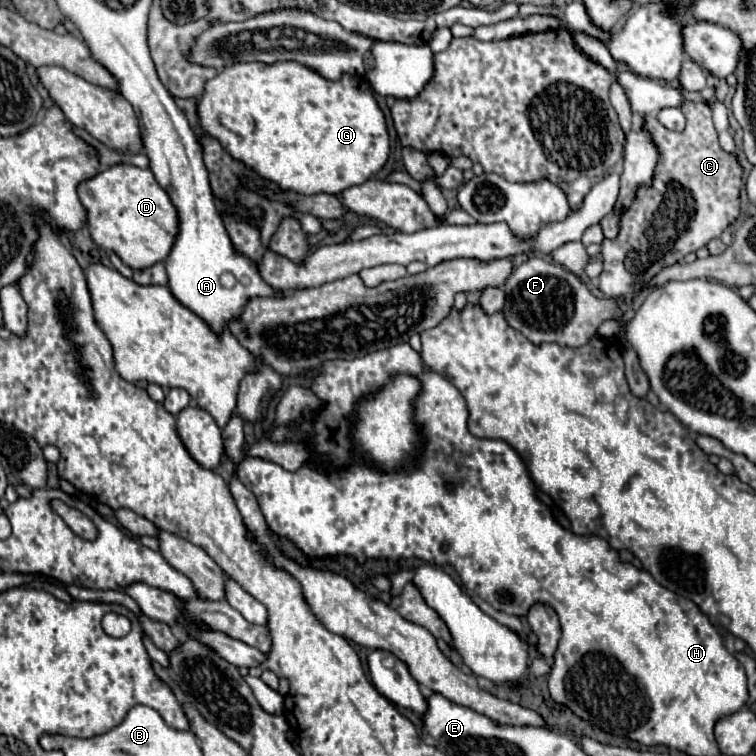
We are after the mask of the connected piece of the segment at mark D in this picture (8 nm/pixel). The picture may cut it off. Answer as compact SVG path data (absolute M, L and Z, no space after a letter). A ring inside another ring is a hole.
M116 163L96 173L92 179L82 181L78 185L78 195L88 213L88 231L98 247L114 251L132 269L144 269L168 257L174 245L174 237L178 233L178 217L170 197L166 197L166 191L156 183L154 173L150 173L150 169L140 169L128 163Z

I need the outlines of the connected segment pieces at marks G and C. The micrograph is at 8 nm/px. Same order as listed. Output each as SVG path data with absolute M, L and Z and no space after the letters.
M252 61L226 67L214 79L206 81L206 93L198 105L198 113L204 131L216 137L234 159L254 169L260 177L278 183L282 189L302 195L338 195L350 185L360 185L384 167L390 153L384 113L366 77L342 75L338 81L328 81L296 61L278 61L272 65Z
M684 101L680 109L686 113L686 129L682 133L668 131L656 119L644 117L642 129L650 133L658 149L652 183L638 187L632 205L622 211L616 239L602 241L604 267L598 287L604 295L622 297L626 303L652 275L698 251L710 239L720 237L740 215L742 165L736 153L726 153L718 145L710 105Z

